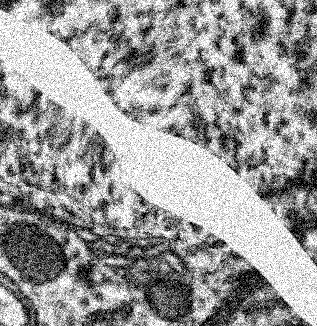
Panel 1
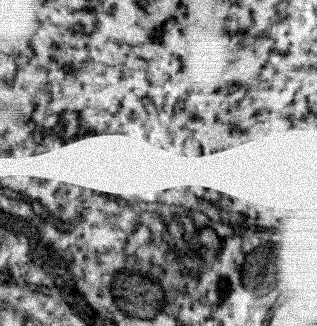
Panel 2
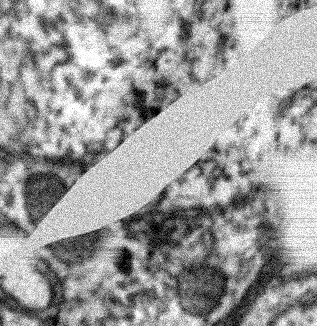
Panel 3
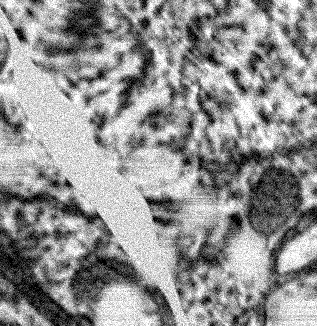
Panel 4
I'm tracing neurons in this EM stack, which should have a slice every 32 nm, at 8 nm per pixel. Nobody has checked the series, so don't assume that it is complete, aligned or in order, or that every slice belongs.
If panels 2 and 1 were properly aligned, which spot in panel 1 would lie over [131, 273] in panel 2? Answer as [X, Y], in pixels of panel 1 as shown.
[175, 282]

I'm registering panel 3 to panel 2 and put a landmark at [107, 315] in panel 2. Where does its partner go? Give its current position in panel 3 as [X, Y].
[223, 316]

